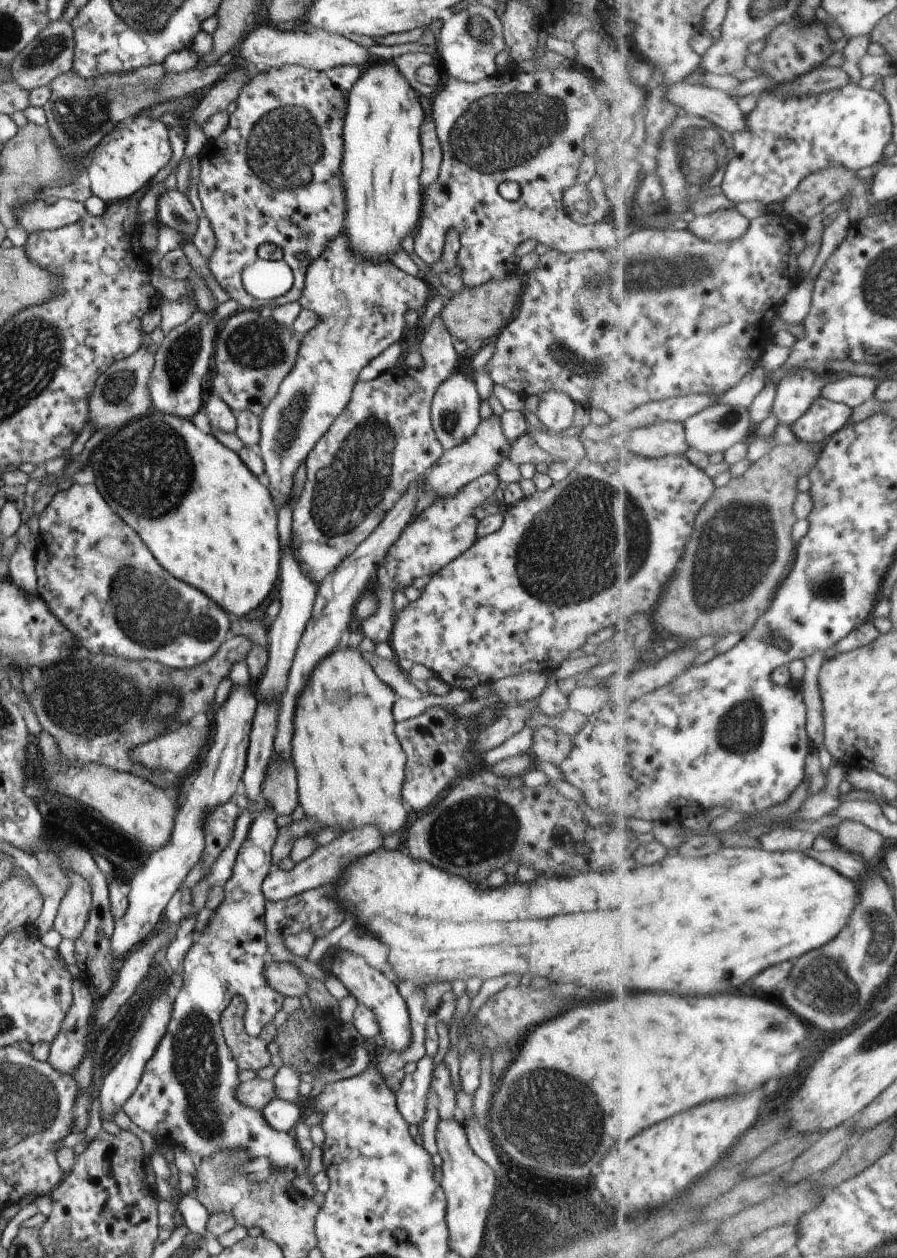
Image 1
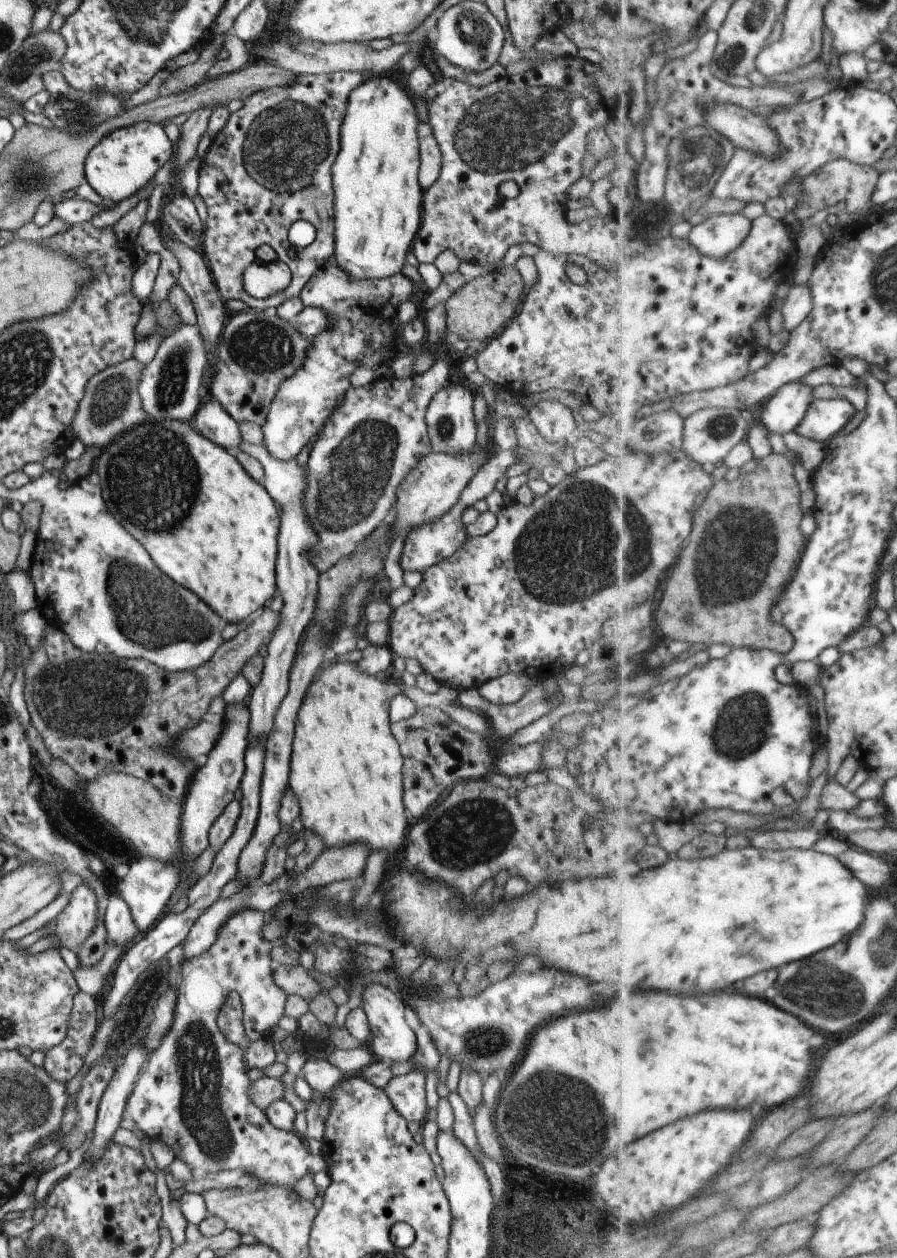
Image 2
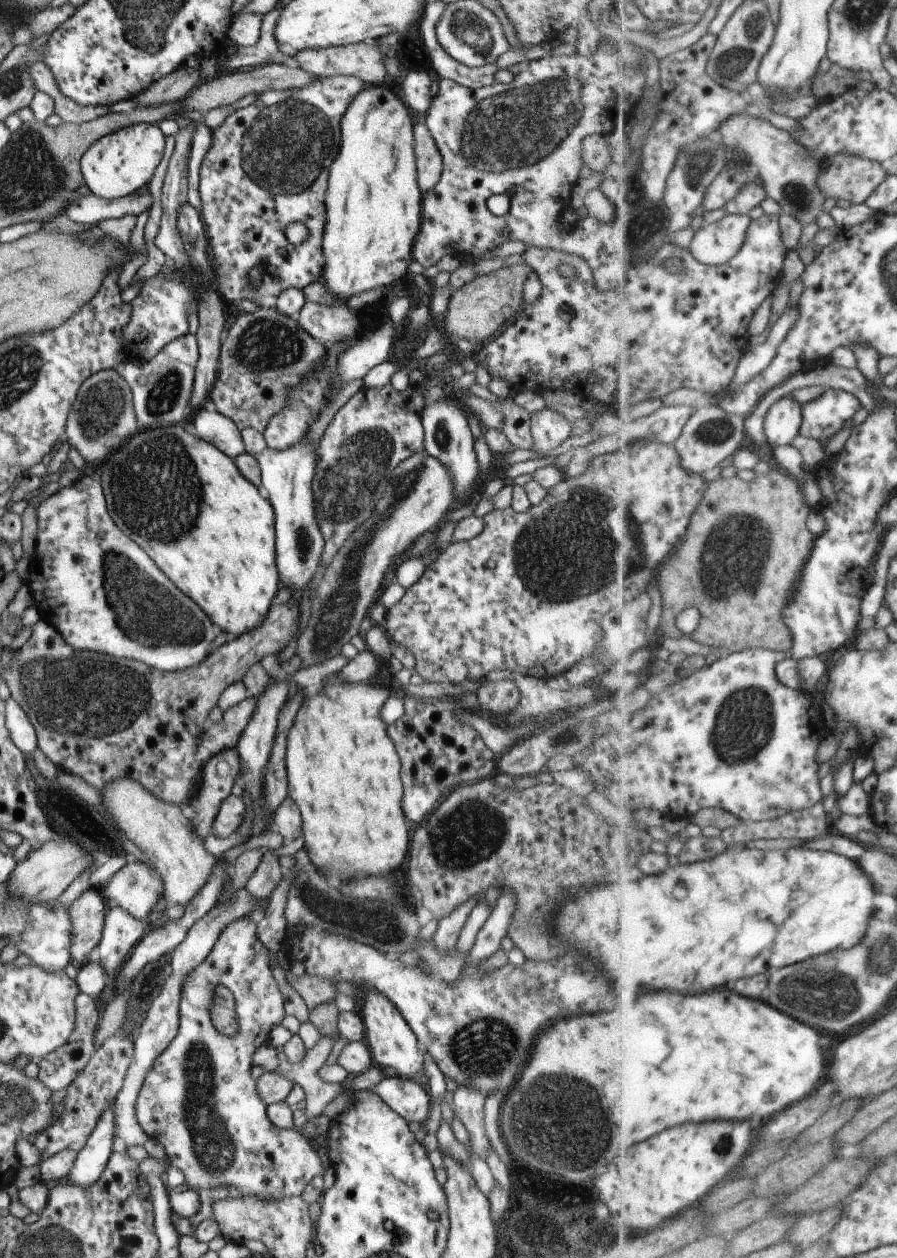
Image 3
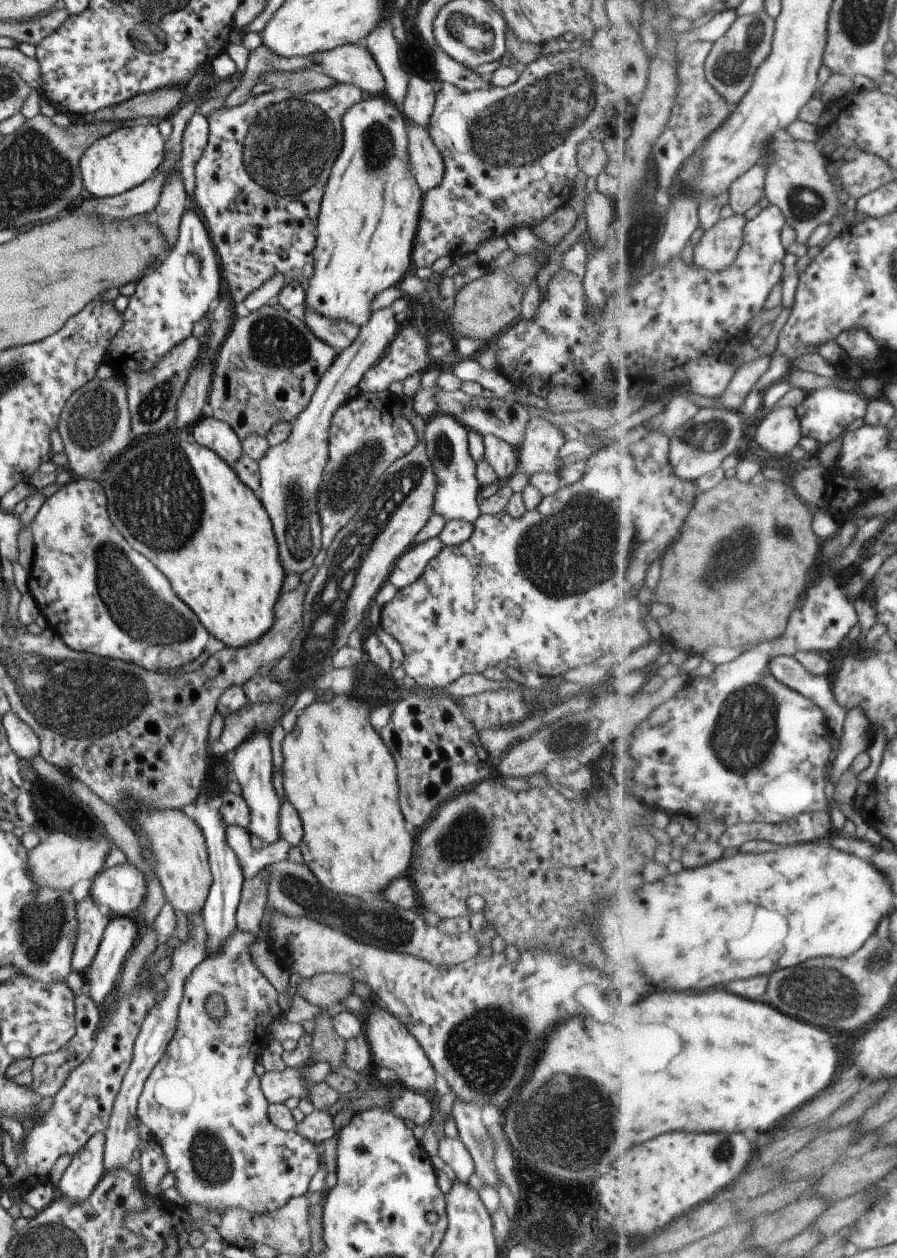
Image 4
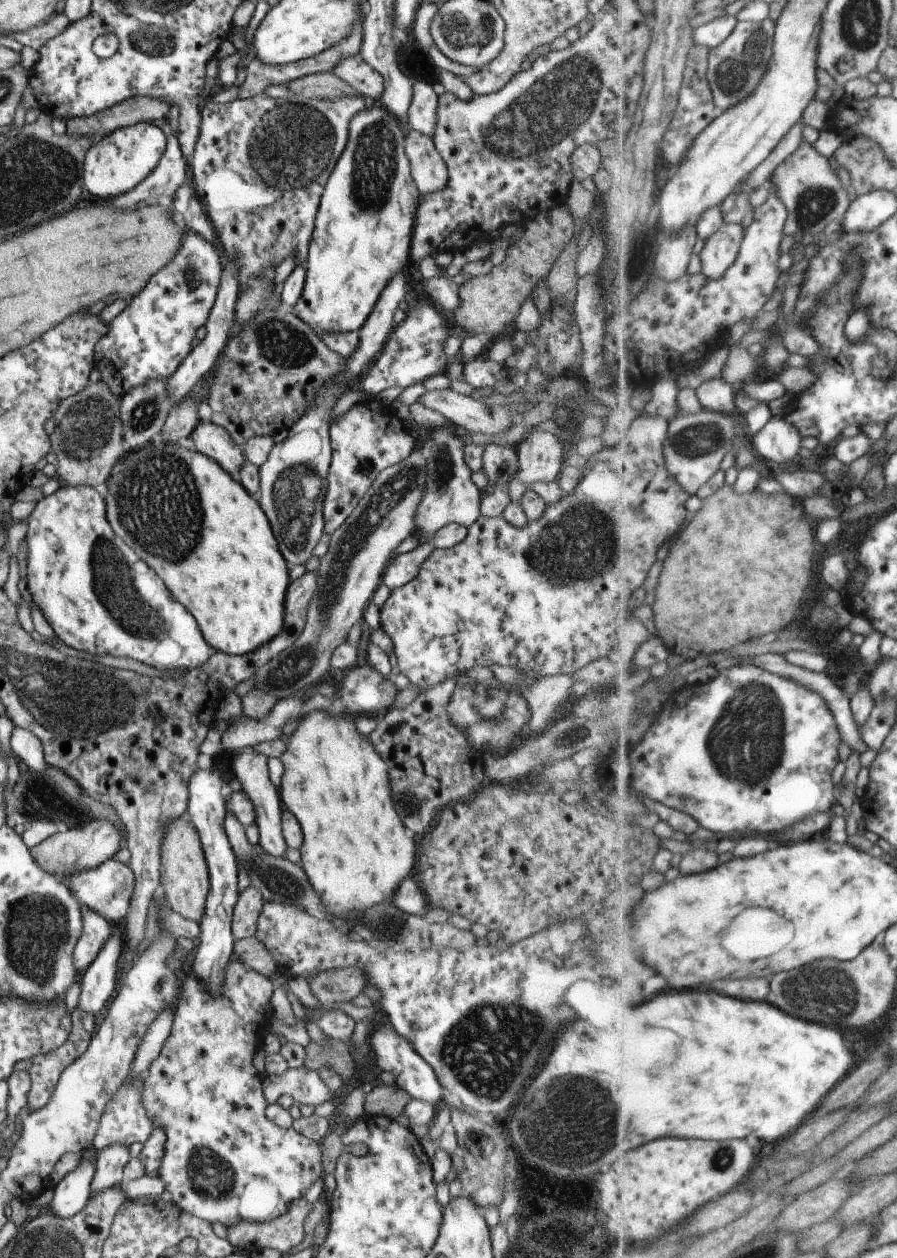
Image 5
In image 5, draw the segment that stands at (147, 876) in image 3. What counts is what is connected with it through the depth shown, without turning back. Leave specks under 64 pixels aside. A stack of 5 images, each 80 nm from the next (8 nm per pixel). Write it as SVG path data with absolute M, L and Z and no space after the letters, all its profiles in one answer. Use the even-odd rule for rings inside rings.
M112 859L102 862L97 868L85 869L66 877L63 883L70 893L77 896L77 902L83 908L90 908L102 916L111 926L121 924L128 911L129 901L134 889L134 876L126 864Z

